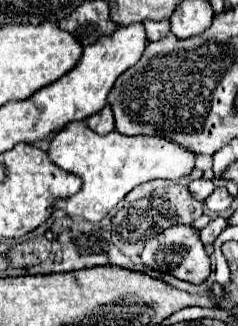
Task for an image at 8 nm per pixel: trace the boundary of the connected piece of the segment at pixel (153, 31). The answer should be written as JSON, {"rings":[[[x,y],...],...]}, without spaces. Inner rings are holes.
{"rings":[[[146,20],[144,26],[146,26],[148,40],[160,40],[160,38],[164,38],[164,36],[170,32],[168,20],[164,20],[164,22],[152,22],[152,20]]]}

